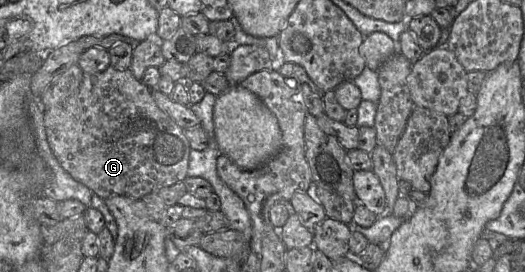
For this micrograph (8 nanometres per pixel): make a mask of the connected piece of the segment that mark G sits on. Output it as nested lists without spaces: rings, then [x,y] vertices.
[[[110,65],[107,69],[101,72],[84,73],[79,89],[74,95],[70,96],[62,106],[45,108],[44,125],[49,146],[62,168],[67,171],[72,178],[87,186],[93,193],[97,194],[102,199],[114,195],[126,196],[132,199],[141,199],[149,193],[158,193],[158,191],[164,187],[184,181],[187,177],[191,147],[185,136],[185,129],[177,125],[172,118],[157,106],[152,96],[152,89],[147,87],[142,80],[136,79],[130,69],[118,70]]]

